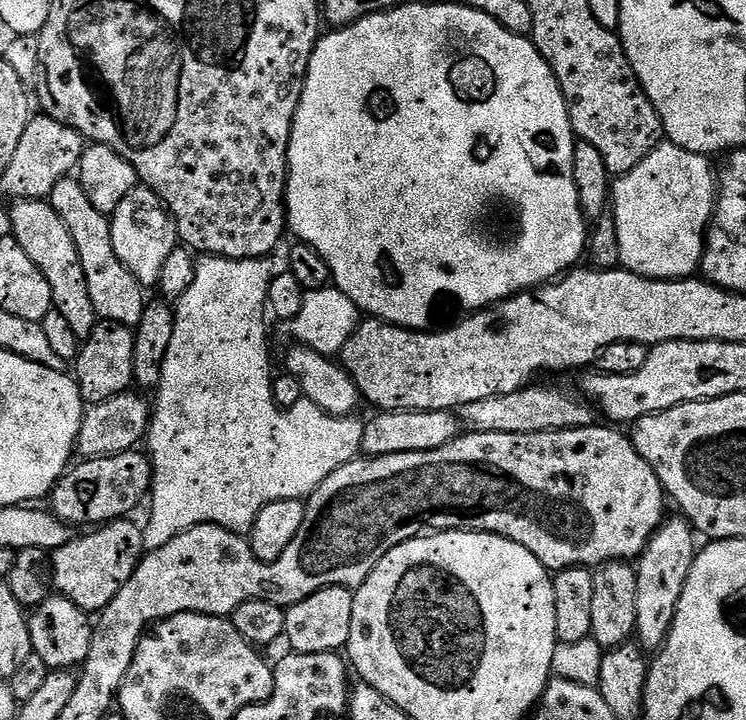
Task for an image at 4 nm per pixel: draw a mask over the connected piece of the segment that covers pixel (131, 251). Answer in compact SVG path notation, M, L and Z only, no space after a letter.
M138 186L122 198L122 206L118 206L116 212L111 213L112 237L114 238L114 254L122 258L122 266L138 278L138 282L145 286L159 285L162 265L166 258L178 246L176 235L176 223L172 221L172 215L166 205L154 194L154 190Z

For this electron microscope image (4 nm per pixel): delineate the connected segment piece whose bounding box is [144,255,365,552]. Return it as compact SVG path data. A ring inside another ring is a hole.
M205 255L205 256L204 256L204 257L203 257L203 259L201 259L201 260L200 260L200 261L199 261L199 263L197 263L197 265L196 265L196 273L195 273L195 274L194 274L194 282L190 282L190 290L186 290L186 294L182 294L182 298L181 298L181 299L180 299L180 300L178 300L178 301L175 301L175 304L174 304L174 311L175 311L175 313L176 313L176 321L175 321L175 322L174 322L174 335L173 335L173 336L172 336L172 337L170 337L170 350L166 350L166 358L165 358L165 359L164 359L164 361L163 361L163 362L162 362L162 378L161 378L161 379L160 379L160 386L159 386L159 388L157 388L157 389L155 389L155 392L154 392L154 396L156 396L156 404L155 404L155 400L154 400L154 407L153 407L153 408L152 408L152 409L151 409L151 412L150 412L150 423L149 423L149 425L148 425L148 434L147 434L147 437L146 437L146 445L147 445L147 444L148 444L148 448L147 448L147 447L146 447L146 455L147 455L147 457L148 457L148 459L149 459L149 460L151 460L151 461L152 461L152 490L151 490L151 493L150 493L150 505L151 505L151 504L152 504L152 513L150 513L150 514L149 514L149 516L148 516L148 524L147 524L147 523L146 523L146 527L145 527L145 528L144 528L144 546L145 546L145 549L147 549L147 551L148 551L148 552L153 552L153 551L154 551L154 550L158 550L158 549L159 549L159 548L161 548L161 547L162 547L162 546L166 546L166 542L170 542L170 541L171 541L171 540L173 540L173 539L174 539L174 538L178 538L178 534L179 534L179 533L180 533L180 532L184 532L184 531L185 531L185 530L187 530L187 529L188 529L188 528L193 528L193 527L194 527L194 526L198 526L198 525L199 525L199 524L217 524L217 525L218 525L218 526L222 526L222 527L223 527L223 528L229 528L229 530L230 530L230 531L232 531L232 532L239 532L239 533L241 533L241 534L247 534L247 533L249 533L249 532L251 532L251 530L252 530L252 527L253 527L253 526L254 526L254 522L255 522L255 521L256 521L256 519L257 519L257 518L258 518L258 514L259 514L259 513L260 513L260 512L261 512L261 510L262 510L262 509L264 509L264 508L265 508L265 507L266 507L266 506L270 506L270 502L282 502L282 501L283 501L283 500L304 500L304 499L305 499L305 498L307 498L307 497L309 497L309 496L311 496L311 494L312 494L312 492L313 492L313 490L314 490L314 489L316 489L316 487L317 487L317 486L318 486L318 485L320 485L320 484L321 484L321 483L322 483L322 482L326 482L326 478L330 478L330 474L334 474L334 470L338 470L338 469L339 469L339 468L341 468L341 467L342 467L342 466L346 466L346 465L347 465L347 464L348 464L348 463L349 463L349 462L351 462L351 460L354 460L354 459L357 459L357 457L359 457L359 456L360 456L360 455L361 455L361 452L362 452L362 434L363 434L363 433L364 433L364 425L365 425L365 421L364 421L364 420L363 420L363 419L361 419L361 420L356 420L356 419L357 419L357 417L356 417L356 416L355 416L355 415L350 415L350 416L332 416L332 415L331 415L331 414L330 414L330 413L328 413L328 412L324 412L324 411L322 411L322 410L321 410L321 408L320 408L320 407L318 407L318 406L317 406L317 404L315 404L315 403L314 403L314 402L310 402L310 401L309 401L309 400L305 400L305 399L302 399L302 400L300 400L300 401L298 401L298 402L297 402L297 404L296 404L296 405L294 405L294 406L290 406L290 407L289 407L289 408L288 408L288 409L286 409L286 410L285 410L285 409L282 409L282 408L280 408L280 407L279 407L279 405L277 405L277 404L276 404L276 402L275 402L275 400L274 400L274 398L273 398L273 397L272 397L272 383L273 383L273 379L274 379L274 371L273 371L273 372L272 372L272 360L271 360L271 358L270 358L270 357L268 357L268 336L267 336L267 334L266 334L266 333L264 333L264 314L265 314L265 315L266 315L266 305L267 305L267 303L268 303L268 286L269 286L269 281L270 281L270 273L269 273L269 274L268 274L268 271L270 271L270 270L271 270L271 268L272 268L272 264L271 264L271 263L272 263L272 262L273 262L273 261L272 261L272 260L271 260L271 259L268 259L268 258L265 258L265 259L262 259L262 260L231 260L231 259L230 259L230 258L226 258L226 257L225 257L225 256L209 256L209 255Z

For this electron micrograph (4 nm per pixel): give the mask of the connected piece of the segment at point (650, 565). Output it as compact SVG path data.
M668 518L660 525L638 557L638 563L635 565L638 578L638 622L635 639L645 650L663 648L670 634L676 607L686 586L686 578L690 578L690 570L696 561L696 540L698 541L697 533L687 520Z

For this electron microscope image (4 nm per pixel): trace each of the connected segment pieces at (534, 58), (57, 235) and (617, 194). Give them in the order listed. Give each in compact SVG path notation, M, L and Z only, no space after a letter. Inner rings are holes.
M462 2L456 4L408 4L401 3L398 8L390 8L386 12L375 12L369 16L363 16L355 24L349 24L347 28L328 30L321 35L316 42L316 49L310 58L308 77L304 80L304 89L300 105L296 111L296 117L292 123L290 134L290 146L288 147L288 205L287 227L296 235L295 239L302 244L308 244L322 258L326 258L326 266L332 271L332 284L346 294L360 307L361 313L369 317L385 320L387 324L395 324L397 328L411 328L413 330L428 330L433 326L448 326L453 322L459 322L474 312L480 312L484 308L491 308L493 304L501 300L509 300L519 292L527 292L529 288L538 288L541 284L555 281L565 275L569 270L581 263L580 255L585 255L589 247L590 224L583 210L580 209L578 198L578 186L574 182L574 150L577 137L572 130L572 123L568 117L568 107L564 101L562 90L550 70L550 66L542 58L542 54L532 45L527 36L519 36L510 30L506 30L490 14L479 12L477 8L467 8Z
M17 200L11 207L10 235L16 239L18 246L22 246L22 250L26 250L26 255L34 261L34 266L42 270L46 282L50 282L53 309L66 317L74 334L87 338L96 329L98 317L90 302L86 274L82 271L74 238L70 238L70 230L66 230L66 222L58 218L48 200Z
M661 142L657 148L650 154L646 154L646 158L642 158L642 162L638 162L638 166L634 166L634 170L630 170L625 176L619 177L613 183L610 193L610 207L616 212L618 246L621 247L620 263L627 268L629 272L645 276L651 280L683 280L692 278L697 275L698 269L701 267L704 259L704 245L706 243L706 233L711 225L713 215L716 211L716 197L718 195L718 176L712 172L713 161L706 156L699 156L697 152L690 150L682 150L682 146Z

